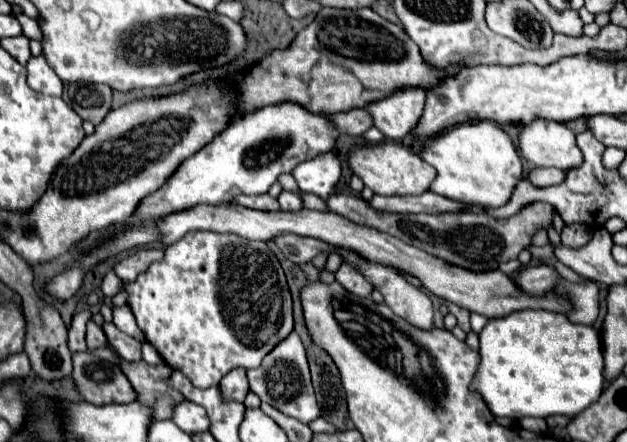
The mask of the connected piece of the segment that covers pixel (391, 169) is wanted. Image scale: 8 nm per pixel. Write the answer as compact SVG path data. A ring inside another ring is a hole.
M381 142L381 144L365 144L349 150L349 168L353 174L357 174L367 188L371 188L375 194L381 196L395 196L395 194L421 194L429 190L431 182L435 180L435 168L431 164L425 164L417 154L401 146L399 142Z

